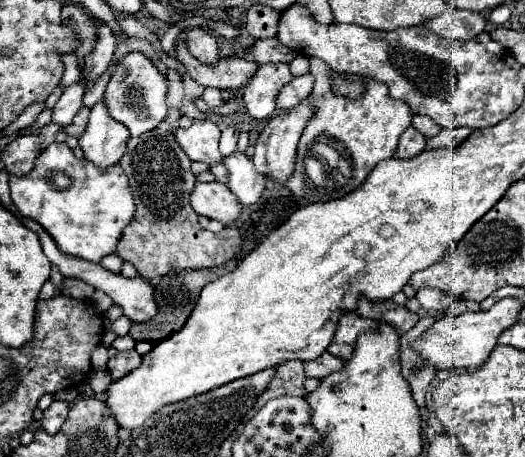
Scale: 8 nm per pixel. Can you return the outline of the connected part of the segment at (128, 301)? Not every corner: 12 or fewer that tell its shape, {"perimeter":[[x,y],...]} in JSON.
{"perimeter":[[37,222],[45,256],[63,276],[103,290],[133,322],[157,314],[145,278],[129,280],[101,264],[65,256]]}

